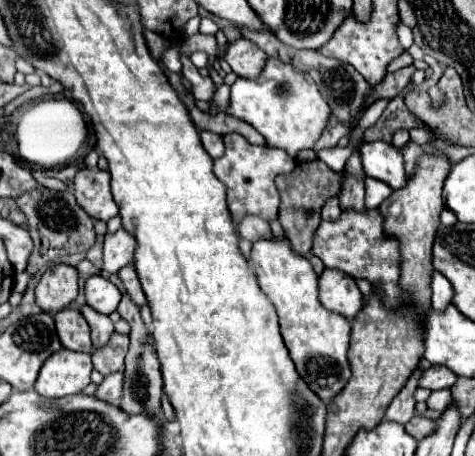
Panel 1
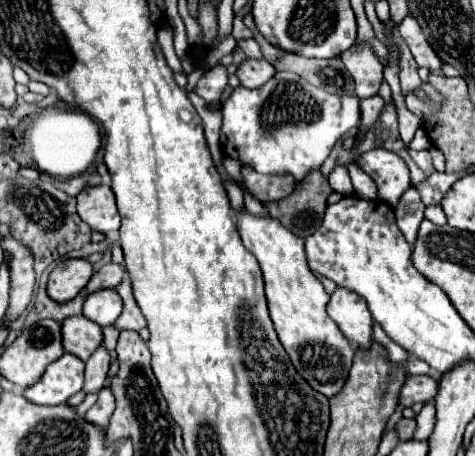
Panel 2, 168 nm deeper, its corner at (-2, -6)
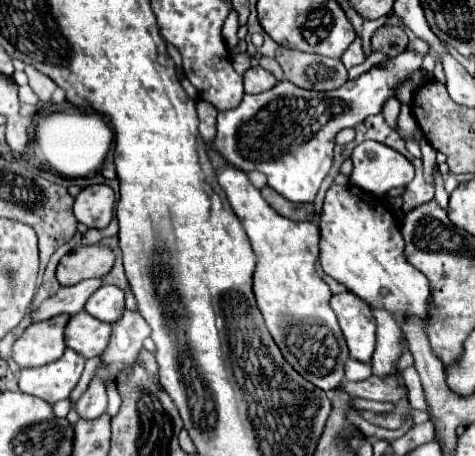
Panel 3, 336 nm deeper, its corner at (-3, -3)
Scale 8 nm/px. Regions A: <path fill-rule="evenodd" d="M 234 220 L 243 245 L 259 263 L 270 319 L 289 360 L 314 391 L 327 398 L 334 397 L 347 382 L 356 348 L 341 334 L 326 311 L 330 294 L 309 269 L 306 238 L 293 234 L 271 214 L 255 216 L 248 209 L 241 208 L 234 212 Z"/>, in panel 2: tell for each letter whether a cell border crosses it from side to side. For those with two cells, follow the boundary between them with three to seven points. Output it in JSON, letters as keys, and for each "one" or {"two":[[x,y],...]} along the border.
{"A":"one"}

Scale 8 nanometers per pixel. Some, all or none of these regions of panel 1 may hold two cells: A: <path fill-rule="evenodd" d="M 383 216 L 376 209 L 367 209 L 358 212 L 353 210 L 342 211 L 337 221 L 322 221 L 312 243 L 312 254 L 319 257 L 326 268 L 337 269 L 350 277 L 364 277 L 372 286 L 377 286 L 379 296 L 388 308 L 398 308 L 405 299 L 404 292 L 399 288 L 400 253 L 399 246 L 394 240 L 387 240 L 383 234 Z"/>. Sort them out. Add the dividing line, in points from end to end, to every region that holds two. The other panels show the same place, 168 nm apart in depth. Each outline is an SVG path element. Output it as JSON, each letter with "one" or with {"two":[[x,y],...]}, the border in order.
{"A":"one"}

